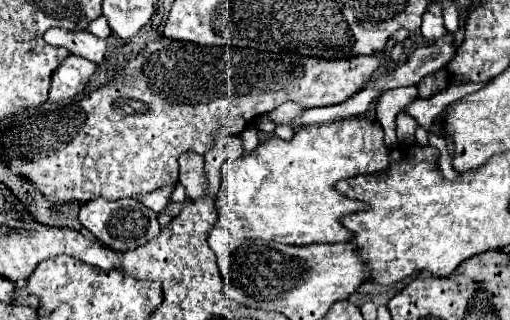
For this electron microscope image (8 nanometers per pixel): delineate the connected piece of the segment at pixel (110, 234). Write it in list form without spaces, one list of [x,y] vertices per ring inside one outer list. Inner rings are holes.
[[[122,198],[122,200],[92,200],[90,204],[82,204],[78,212],[80,224],[94,234],[98,242],[104,246],[118,250],[118,252],[128,252],[134,250],[146,242],[150,242],[154,236],[160,232],[160,224],[156,220],[156,212],[150,212],[150,208],[142,208],[134,198]]]

